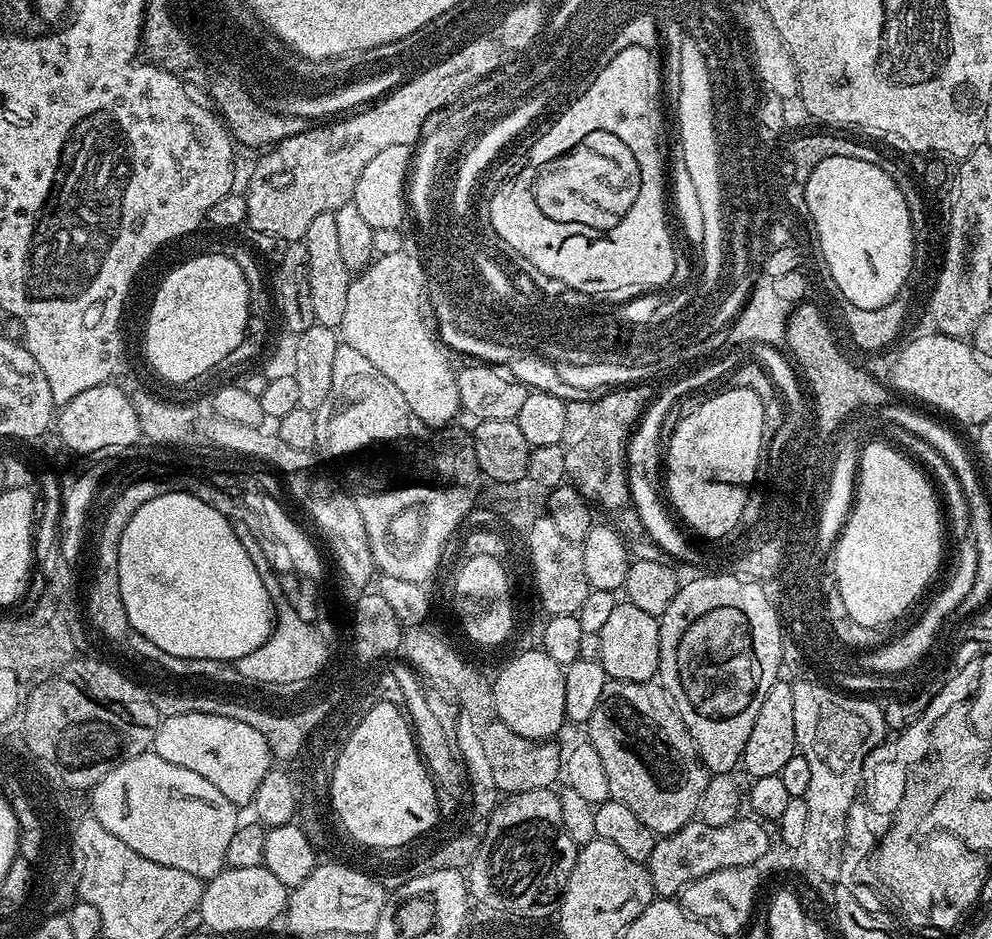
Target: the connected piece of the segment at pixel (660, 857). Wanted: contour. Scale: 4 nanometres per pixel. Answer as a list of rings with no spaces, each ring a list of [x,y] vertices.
[[[741,815],[734,822],[726,822],[726,826],[706,826],[697,818],[674,834],[659,837],[654,854],[650,854],[646,861],[653,893],[660,898],[672,898],[683,892],[690,882],[706,878],[706,874],[714,874],[714,870],[759,865],[767,852],[770,832],[764,829],[767,827],[759,819],[747,815]]]

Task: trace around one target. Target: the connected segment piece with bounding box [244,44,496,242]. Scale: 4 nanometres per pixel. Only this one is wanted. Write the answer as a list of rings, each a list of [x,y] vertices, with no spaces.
[[[472,44],[472,48],[463,50],[464,52],[458,49],[456,53],[447,53],[440,63],[440,68],[432,67],[432,72],[428,72],[428,76],[412,80],[412,84],[408,84],[408,88],[400,88],[400,92],[389,91],[363,110],[353,111],[331,122],[309,126],[304,132],[271,145],[263,153],[265,156],[257,162],[256,169],[248,180],[248,192],[246,191],[244,196],[248,215],[247,227],[250,226],[254,231],[268,236],[264,238],[275,238],[280,242],[303,240],[310,222],[314,222],[318,214],[336,212],[342,205],[352,203],[354,186],[358,186],[358,174],[362,174],[370,158],[374,158],[382,150],[415,145],[421,139],[423,124],[428,116],[447,109],[459,92],[460,95],[467,93],[468,89],[474,86],[474,82],[496,72],[492,67],[492,64],[496,64],[496,48],[492,48],[492,44]]]

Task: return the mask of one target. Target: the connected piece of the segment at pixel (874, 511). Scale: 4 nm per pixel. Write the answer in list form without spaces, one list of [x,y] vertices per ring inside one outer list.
[[[883,445],[880,450],[870,450],[865,457],[860,458],[858,483],[855,485],[854,503],[844,523],[843,531],[836,541],[834,549],[834,567],[838,580],[838,590],[841,592],[842,601],[846,604],[854,622],[865,625],[879,625],[893,623],[907,613],[914,605],[914,598],[926,592],[928,583],[936,576],[936,571],[940,568],[940,555],[944,552],[944,524],[940,521],[940,504],[936,501],[936,492],[928,485],[928,480],[904,457],[903,451],[897,450],[891,445]]]

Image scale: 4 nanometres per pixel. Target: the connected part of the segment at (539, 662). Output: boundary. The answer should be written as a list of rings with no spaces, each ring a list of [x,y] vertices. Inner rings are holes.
[[[542,650],[520,652],[491,681],[492,706],[496,717],[514,734],[531,740],[551,741],[552,735],[566,724],[564,711],[566,698],[564,690],[564,668],[550,654]]]

